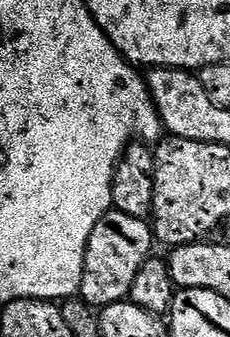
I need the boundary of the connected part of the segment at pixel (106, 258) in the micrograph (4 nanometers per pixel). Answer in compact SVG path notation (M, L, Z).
M114 209L105 213L101 221L89 233L89 245L85 249L83 280L79 286L82 302L92 309L102 309L122 303L128 298L134 278L152 254L153 227L146 219L127 216Z

